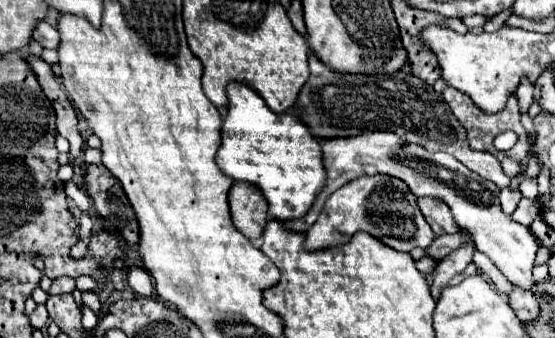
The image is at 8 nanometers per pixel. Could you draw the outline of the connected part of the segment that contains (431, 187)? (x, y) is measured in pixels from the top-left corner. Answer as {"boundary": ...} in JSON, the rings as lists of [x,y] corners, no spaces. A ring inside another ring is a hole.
{"boundary":[[[388,130],[364,132],[358,136],[350,136],[350,138],[324,138],[320,140],[320,144],[322,144],[324,170],[326,170],[326,184],[324,184],[324,190],[318,192],[316,202],[306,212],[306,216],[300,220],[288,222],[292,230],[302,230],[302,232],[308,230],[316,222],[318,214],[322,212],[322,206],[328,200],[328,196],[340,186],[344,186],[346,182],[350,182],[352,178],[362,176],[362,174],[374,174],[374,172],[388,174],[388,176],[404,180],[416,196],[430,196],[430,198],[436,198],[448,204],[456,224],[472,236],[476,248],[484,252],[512,284],[518,284],[530,290],[530,286],[534,284],[532,266],[536,260],[538,244],[534,242],[526,226],[518,224],[512,218],[512,214],[506,214],[502,210],[500,200],[498,200],[500,188],[494,186],[494,182],[484,180],[472,170],[466,170],[466,166],[462,166],[450,154],[428,152],[428,150],[422,150],[422,146],[402,144],[398,134],[388,132]]]}

